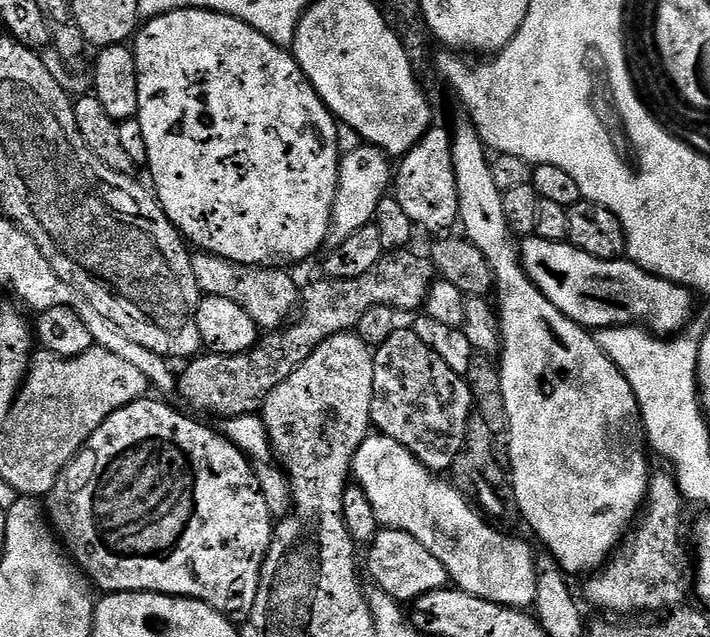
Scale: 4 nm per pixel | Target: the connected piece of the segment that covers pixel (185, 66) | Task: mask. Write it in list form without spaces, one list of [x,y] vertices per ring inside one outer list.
[[[187,8],[186,10],[174,10],[167,12],[161,16],[153,16],[137,31],[134,37],[134,51],[136,54],[136,65],[138,66],[138,106],[140,107],[138,119],[142,126],[142,138],[146,138],[146,148],[148,150],[147,171],[152,171],[152,184],[154,195],[159,200],[164,213],[170,218],[170,222],[175,228],[180,229],[180,235],[193,249],[209,252],[211,256],[221,256],[235,264],[260,264],[264,268],[283,268],[287,269],[288,264],[300,264],[303,260],[308,260],[320,247],[328,244],[328,231],[332,225],[332,211],[334,210],[334,198],[338,190],[338,174],[340,173],[340,158],[342,155],[342,147],[340,148],[340,132],[338,121],[332,115],[326,105],[322,102],[320,95],[314,90],[312,83],[302,74],[302,70],[298,66],[296,57],[291,51],[278,47],[274,42],[270,42],[270,38],[266,38],[262,34],[258,34],[258,30],[254,30],[250,26],[246,26],[246,22],[242,22],[233,16],[226,14],[218,14],[210,10],[198,10],[197,8]]]

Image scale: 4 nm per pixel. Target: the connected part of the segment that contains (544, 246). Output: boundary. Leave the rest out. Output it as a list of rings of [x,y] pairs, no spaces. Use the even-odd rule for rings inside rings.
[[[529,236],[519,245],[520,265],[526,270],[526,274],[542,290],[542,294],[566,318],[570,318],[582,328],[599,330],[601,328],[626,328],[629,326],[640,326],[645,322],[653,333],[668,338],[673,334],[680,334],[685,331],[688,319],[692,316],[693,293],[669,280],[663,280],[652,276],[646,270],[632,263],[627,258],[618,260],[599,260],[582,250],[578,250],[567,242],[550,242],[541,236]]]

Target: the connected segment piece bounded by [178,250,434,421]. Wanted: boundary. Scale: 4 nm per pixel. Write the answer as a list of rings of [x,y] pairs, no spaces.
[[[401,250],[385,254],[378,266],[359,278],[329,280],[319,278],[309,288],[305,287],[298,309],[298,315],[283,330],[269,332],[257,339],[256,345],[242,354],[200,354],[187,365],[188,369],[179,375],[178,393],[192,408],[220,416],[221,421],[233,420],[239,416],[254,416],[261,411],[265,396],[274,390],[322,342],[343,332],[352,332],[362,318],[374,306],[390,306],[398,310],[415,313],[423,309],[424,299],[434,283],[434,269],[431,259],[415,256],[412,250]]]

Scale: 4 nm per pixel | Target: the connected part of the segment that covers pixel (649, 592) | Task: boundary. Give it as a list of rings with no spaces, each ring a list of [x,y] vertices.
[[[660,472],[657,476],[655,473],[649,479],[646,511],[639,525],[640,533],[636,537],[633,535],[599,571],[587,577],[588,585],[584,588],[585,598],[596,608],[617,612],[620,618],[631,617],[628,616],[631,612],[660,612],[663,608],[671,609],[673,606],[683,605],[687,601],[684,599],[687,598],[688,592],[690,596],[694,588],[694,552],[690,547],[689,537],[688,540],[684,537],[686,501],[676,485],[675,475],[665,472]]]

